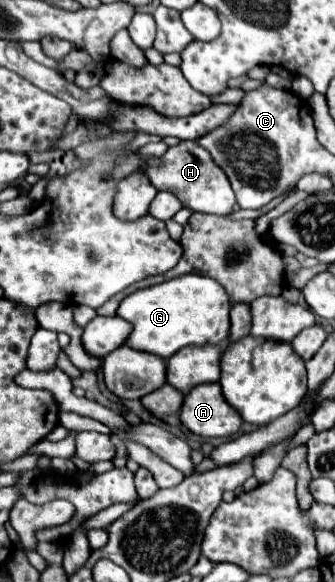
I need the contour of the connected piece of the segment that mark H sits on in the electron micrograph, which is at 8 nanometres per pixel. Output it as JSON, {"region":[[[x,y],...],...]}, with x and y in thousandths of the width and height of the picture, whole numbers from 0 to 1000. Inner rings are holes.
{"region":[[[540,242],[534,249],[504,253],[499,263],[475,273],[421,273],[415,266],[391,266],[343,290],[343,308],[355,311],[361,304],[397,297],[415,287],[427,287],[427,294],[445,301],[469,328],[522,332],[522,338],[540,342],[546,356],[564,356],[588,366],[684,369],[696,363],[696,352],[707,349],[672,294],[636,277],[630,263],[606,256],[588,242]]]}

